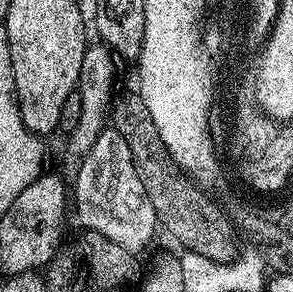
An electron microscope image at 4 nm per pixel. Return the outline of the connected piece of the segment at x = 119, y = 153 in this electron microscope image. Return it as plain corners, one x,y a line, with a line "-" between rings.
112,128
102,130
95,140
93,147
80,159
81,167
77,170
77,183
72,183
71,194
77,197
77,218
82,222
85,230
99,232
99,236
107,236
115,244
127,248
127,252
140,255
141,250
149,246
153,233
158,233
159,223
157,213
147,200
147,192
143,192
143,183
139,180
139,172
135,172
135,164
131,160
131,148
127,148
127,140
119,136
119,132

